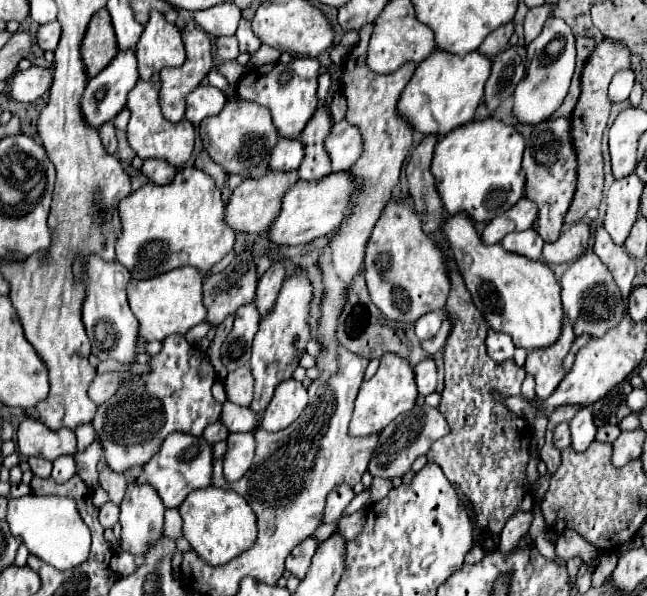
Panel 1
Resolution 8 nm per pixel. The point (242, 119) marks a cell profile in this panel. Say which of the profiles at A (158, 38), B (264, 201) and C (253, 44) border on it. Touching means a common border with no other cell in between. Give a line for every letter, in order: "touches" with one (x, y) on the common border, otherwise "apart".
A: apart
B: touches (257, 177)
C: apart

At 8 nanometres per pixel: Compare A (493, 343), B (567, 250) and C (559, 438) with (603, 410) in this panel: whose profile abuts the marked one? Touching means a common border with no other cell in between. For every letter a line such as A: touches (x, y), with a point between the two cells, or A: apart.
A: apart
B: apart
C: apart

